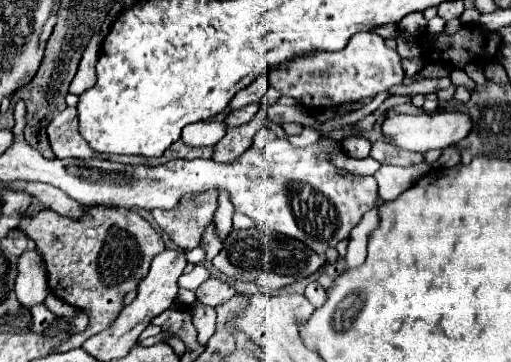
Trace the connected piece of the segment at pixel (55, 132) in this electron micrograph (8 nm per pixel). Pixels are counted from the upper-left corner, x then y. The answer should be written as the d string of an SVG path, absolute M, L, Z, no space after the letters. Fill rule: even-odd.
M66 108L60 112L46 128L48 140L52 146L52 152L56 158L106 158L112 160L112 156L102 156L92 152L84 138L78 134L78 124L76 124L76 108Z

